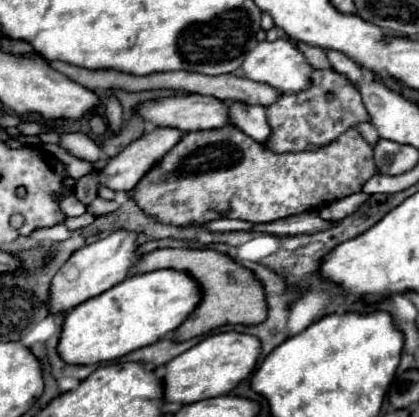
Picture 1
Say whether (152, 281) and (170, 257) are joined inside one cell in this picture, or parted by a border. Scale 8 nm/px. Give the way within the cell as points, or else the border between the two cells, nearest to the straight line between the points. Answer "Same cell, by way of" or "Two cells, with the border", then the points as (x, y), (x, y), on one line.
Two cells, with the border (133, 274), (139, 275), (154, 272), (155, 270), (173, 269), (179, 272), (186, 272), (191, 278), (195, 279), (199, 286)

